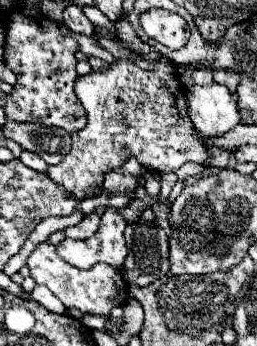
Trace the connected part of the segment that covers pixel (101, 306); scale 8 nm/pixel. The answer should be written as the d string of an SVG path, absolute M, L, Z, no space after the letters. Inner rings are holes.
M42 242L30 256L28 256L28 268L30 276L36 284L42 284L50 288L50 292L68 308L78 308L82 314L96 314L96 316L110 316L112 308L122 306L128 298L128 284L124 282L122 274L114 266L96 264L88 270L80 270L76 266L70 266L66 260L62 260L56 252L56 248L48 242Z

